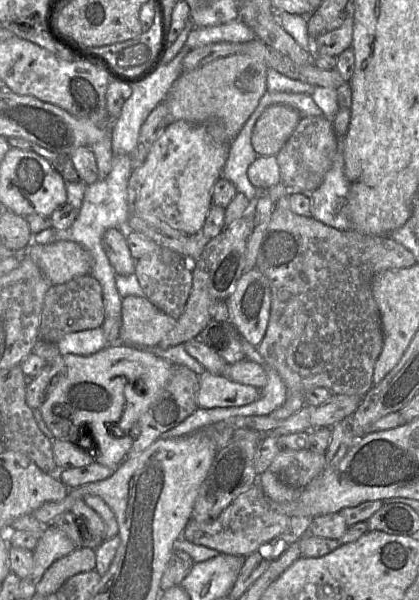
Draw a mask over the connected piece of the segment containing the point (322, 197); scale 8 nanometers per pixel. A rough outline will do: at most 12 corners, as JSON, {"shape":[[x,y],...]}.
{"shape":[[338,151],[323,183],[309,194],[311,216],[340,231],[347,218],[349,186]]}

